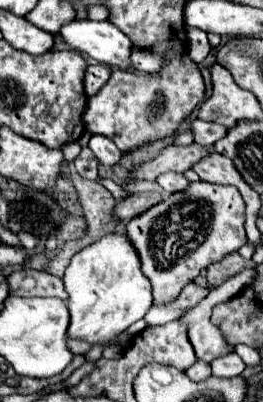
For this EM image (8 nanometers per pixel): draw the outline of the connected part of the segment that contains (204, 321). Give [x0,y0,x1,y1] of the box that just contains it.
[179,300,234,362]

